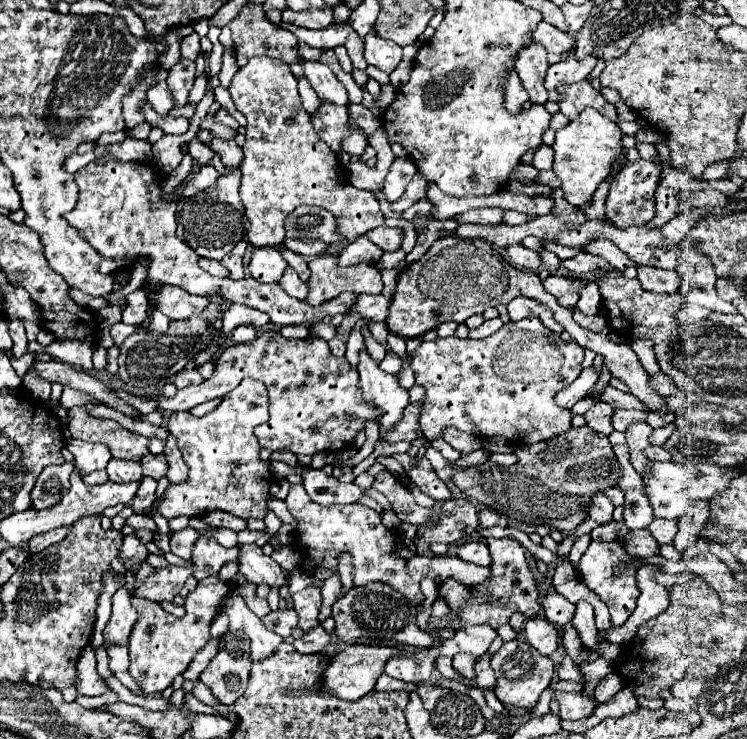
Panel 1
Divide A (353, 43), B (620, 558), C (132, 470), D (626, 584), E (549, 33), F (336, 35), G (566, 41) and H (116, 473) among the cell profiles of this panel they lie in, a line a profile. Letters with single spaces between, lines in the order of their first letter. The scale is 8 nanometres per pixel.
A
B D
C H
E G
F

